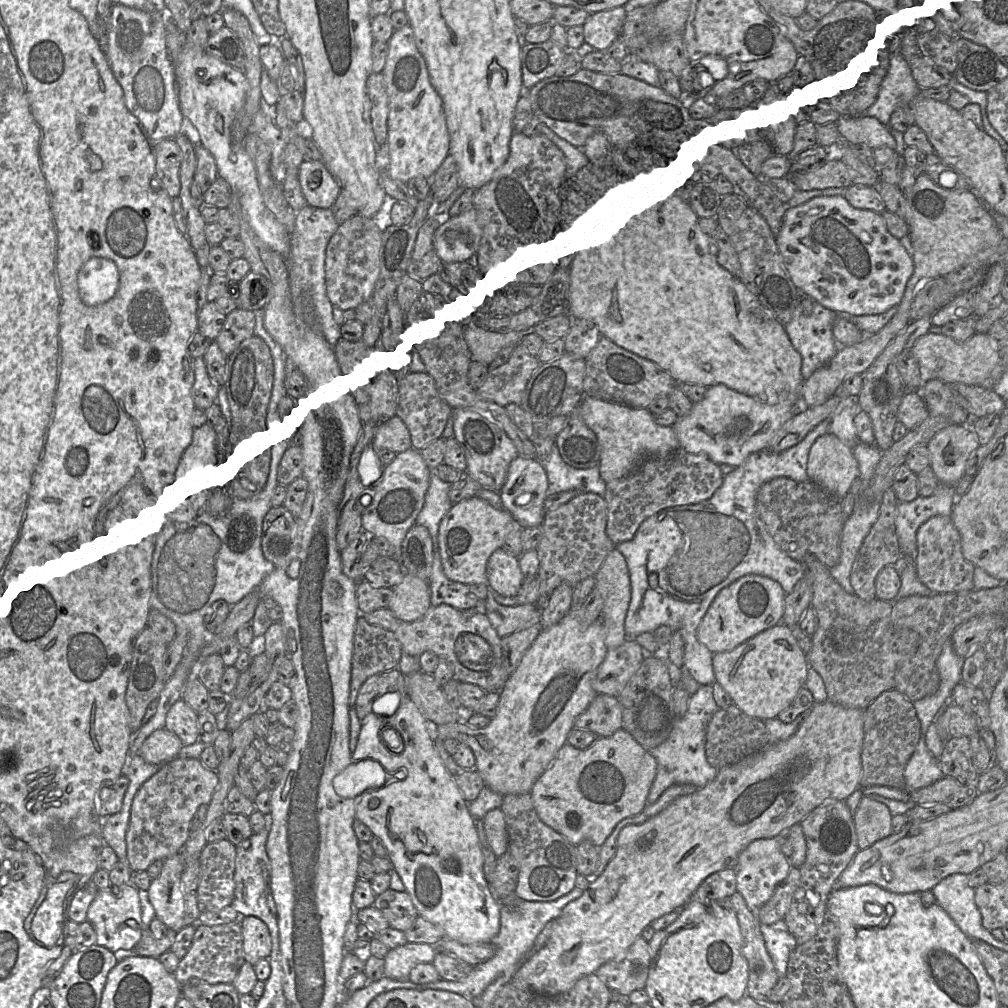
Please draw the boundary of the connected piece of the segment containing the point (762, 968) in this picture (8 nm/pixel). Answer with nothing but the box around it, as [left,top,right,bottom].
[729,892,778,1001]

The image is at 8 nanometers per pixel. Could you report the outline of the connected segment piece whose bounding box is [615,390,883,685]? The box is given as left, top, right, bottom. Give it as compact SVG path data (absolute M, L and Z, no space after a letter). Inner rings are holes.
M840 390L838 391L837 395L841 396L842 401L836 408L836 410L831 414L829 417L827 417L825 420L820 422L816 427L814 427L804 438L802 441L800 441L795 446L779 452L771 452L769 450L764 450L761 452L756 452L751 454L740 466L736 467L725 475L723 477L723 482L721 486L714 492L714 494L707 500L699 502L697 504L688 504L688 505L681 505L681 506L674 506L670 508L663 509L656 514L652 515L648 519L646 519L642 524L639 526L634 538L630 541L625 541L617 544L615 547L616 549L623 555L623 557L626 560L627 567L629 570L629 577L630 577L630 584L631 584L631 599L629 603L629 607L627 610L627 614L625 617L624 622L624 629L626 633L626 637L628 639L634 639L636 636L638 636L641 633L644 632L654 632L656 628L658 628L661 625L667 625L669 626L672 631L677 631L680 633L680 635L683 638L684 641L684 656L683 656L683 667L685 671L687 671L698 683L701 685L713 685L716 682L715 674L713 671L713 665L712 665L712 657L713 653L711 653L706 646L704 646L702 643L700 643L697 639L697 629L698 626L704 617L705 613L707 612L709 606L711 605L712 601L715 599L717 594L725 587L729 586L733 582L737 581L738 579L747 576L747 575L759 575L768 577L770 579L775 580L778 582L784 593L789 594L792 592L794 586L797 584L797 582L802 579L805 575L805 571L803 566L796 562L795 560L791 559L789 556L787 556L774 542L773 538L769 534L769 532L766 529L766 526L761 521L757 514L756 510L756 493L759 487L774 478L777 477L786 477L790 478L796 482L806 482L809 480L809 477L807 475L807 461L808 461L808 455L811 446L815 442L817 438L819 438L822 435L825 434L833 434L837 436L844 444L846 444L848 447L853 448L853 454L858 461L859 466L859 477L862 479L864 484L870 483L870 481L873 478L873 475L875 473L875 470L881 460L882 453L878 446L874 445L868 445L862 442L859 442L856 426L854 423L854 418L856 414L858 413L860 409L858 404L858 398L852 397L850 395L843 395L840 393Z

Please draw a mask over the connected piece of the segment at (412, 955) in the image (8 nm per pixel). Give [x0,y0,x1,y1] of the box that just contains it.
[384,942,437,981]

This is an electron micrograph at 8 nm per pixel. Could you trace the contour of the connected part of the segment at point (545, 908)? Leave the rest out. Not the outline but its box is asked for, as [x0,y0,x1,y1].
[413,887,583,1001]

